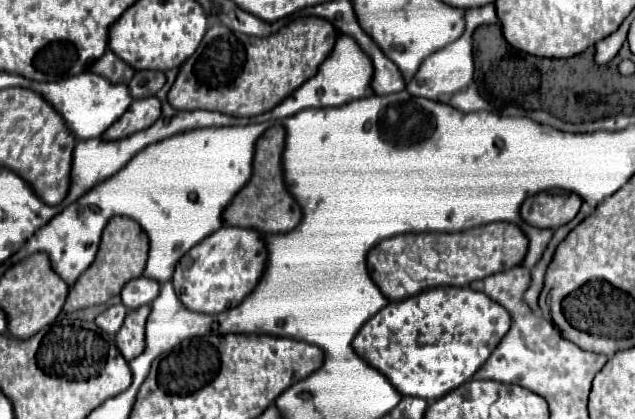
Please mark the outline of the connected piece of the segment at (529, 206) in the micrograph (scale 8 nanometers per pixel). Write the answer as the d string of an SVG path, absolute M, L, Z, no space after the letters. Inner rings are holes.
M539 192L527 198L521 206L521 218L535 228L551 228L567 224L575 218L581 208L581 198L577 194L547 194Z

